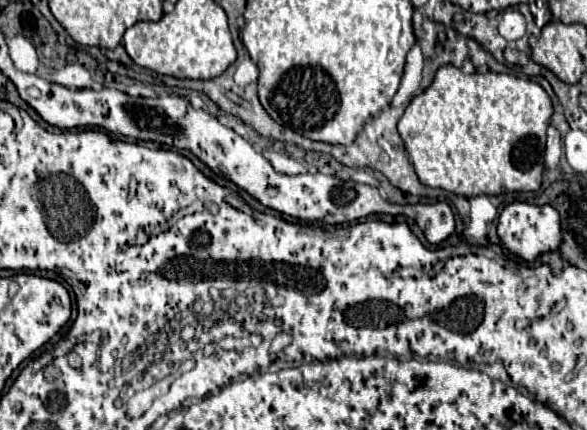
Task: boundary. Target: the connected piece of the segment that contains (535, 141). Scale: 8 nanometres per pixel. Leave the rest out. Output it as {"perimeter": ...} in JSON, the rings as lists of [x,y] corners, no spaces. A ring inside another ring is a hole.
{"perimeter":[[[443,65],[435,73],[433,85],[413,97],[399,119],[399,135],[405,143],[417,177],[427,187],[447,189],[463,197],[501,195],[505,191],[537,191],[543,175],[545,131],[553,115],[553,105],[545,89],[529,79],[487,71],[463,73],[455,65]]]}

